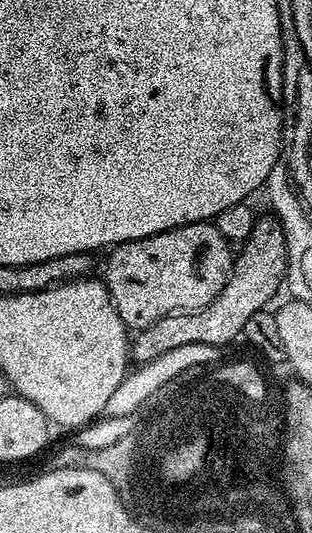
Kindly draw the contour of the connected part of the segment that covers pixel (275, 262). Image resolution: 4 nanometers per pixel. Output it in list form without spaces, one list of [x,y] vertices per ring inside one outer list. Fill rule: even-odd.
[[[258,217],[255,228],[251,228],[251,236],[247,236],[240,247],[241,254],[239,250],[233,259],[233,270],[229,273],[223,292],[215,296],[212,304],[201,310],[163,316],[163,320],[155,320],[155,324],[147,329],[136,331],[131,342],[131,358],[134,363],[151,362],[183,345],[228,347],[232,338],[242,337],[248,318],[255,316],[255,312],[266,309],[285,281],[287,240],[276,217],[268,217]]]

